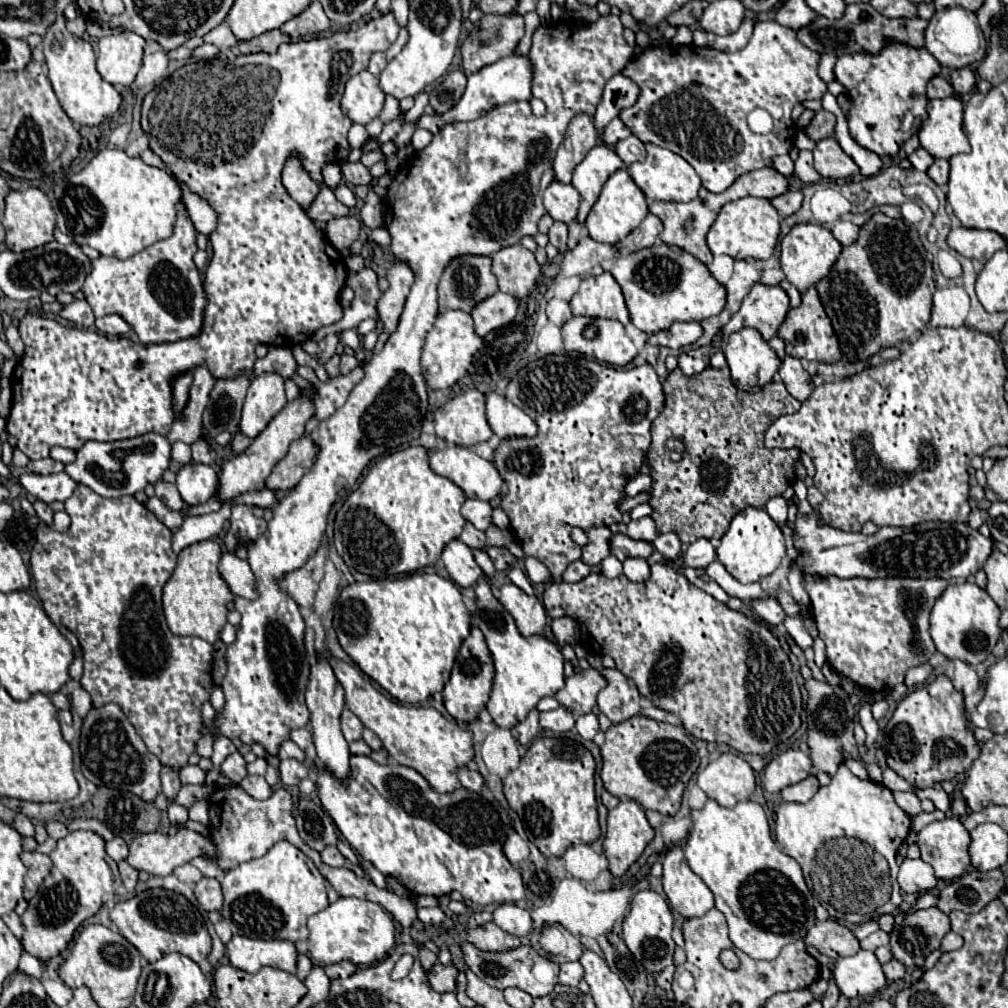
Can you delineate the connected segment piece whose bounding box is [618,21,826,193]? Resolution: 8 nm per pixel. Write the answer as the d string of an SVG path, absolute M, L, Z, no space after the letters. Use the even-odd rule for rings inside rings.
M758 21L748 45L736 53L724 53L710 47L698 49L694 45L652 45L620 71L640 87L640 95L638 101L624 107L618 117L642 143L654 143L678 153L696 169L708 191L722 193L740 175L772 167L776 155L794 147L796 127L790 119L792 107L804 99L820 99L826 93L826 83L816 73L818 59L820 55L816 51L804 47L792 29L782 27L778 21ZM754 107L762 107L772 115L774 131L768 135L756 135L748 129L746 115Z

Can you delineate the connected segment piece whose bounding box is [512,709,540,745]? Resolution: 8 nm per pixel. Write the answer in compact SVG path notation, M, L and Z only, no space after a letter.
M538 709L530 711L530 713L528 713L528 717L512 729L512 735L514 735L514 739L516 739L518 743L528 745L528 743L538 735L538 729L540 729L538 715L540 715L540 713L538 713Z

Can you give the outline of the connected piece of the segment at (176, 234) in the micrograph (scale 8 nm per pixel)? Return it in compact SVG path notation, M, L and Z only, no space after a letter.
M178 203L178 219L170 237L150 245L126 261L114 257L100 257L92 261L92 273L84 281L84 295L96 317L118 313L138 333L144 345L174 343L178 339L192 339L202 333L202 315L206 309L206 293L200 271L192 257L196 247L196 229L184 203Z

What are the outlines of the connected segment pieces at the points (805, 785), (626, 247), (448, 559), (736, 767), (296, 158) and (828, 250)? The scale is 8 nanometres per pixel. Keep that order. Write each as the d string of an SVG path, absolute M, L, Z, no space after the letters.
M810 775L810 777L806 777L804 781L782 789L782 799L784 799L784 801L794 801L794 803L806 803L806 801L818 791L818 787L820 787L820 785L818 785L816 777Z
M650 215L624 239L620 241L616 247L618 255L628 255L628 253L634 253L634 251L640 251L640 249L646 249L650 245L654 245L654 241L658 239L658 233L662 231L662 223L658 217Z
M460 539L450 541L442 551L442 561L450 579L460 587L472 587L478 577L482 577L482 569L474 561L474 553Z
M724 753L698 773L698 787L722 807L734 807L754 793L752 767L734 753Z
M292 153L282 171L282 185L286 187L290 197L302 209L306 209L314 201L320 189L318 189L318 183L310 179L310 175L306 175L306 169L302 165L304 165L302 157L298 153Z
M798 223L790 229L790 233L780 241L780 263L786 279L800 291L804 293L808 287L816 285L822 277L828 275L830 267L838 259L842 251L840 241L834 239L834 235L818 225L818 223Z

